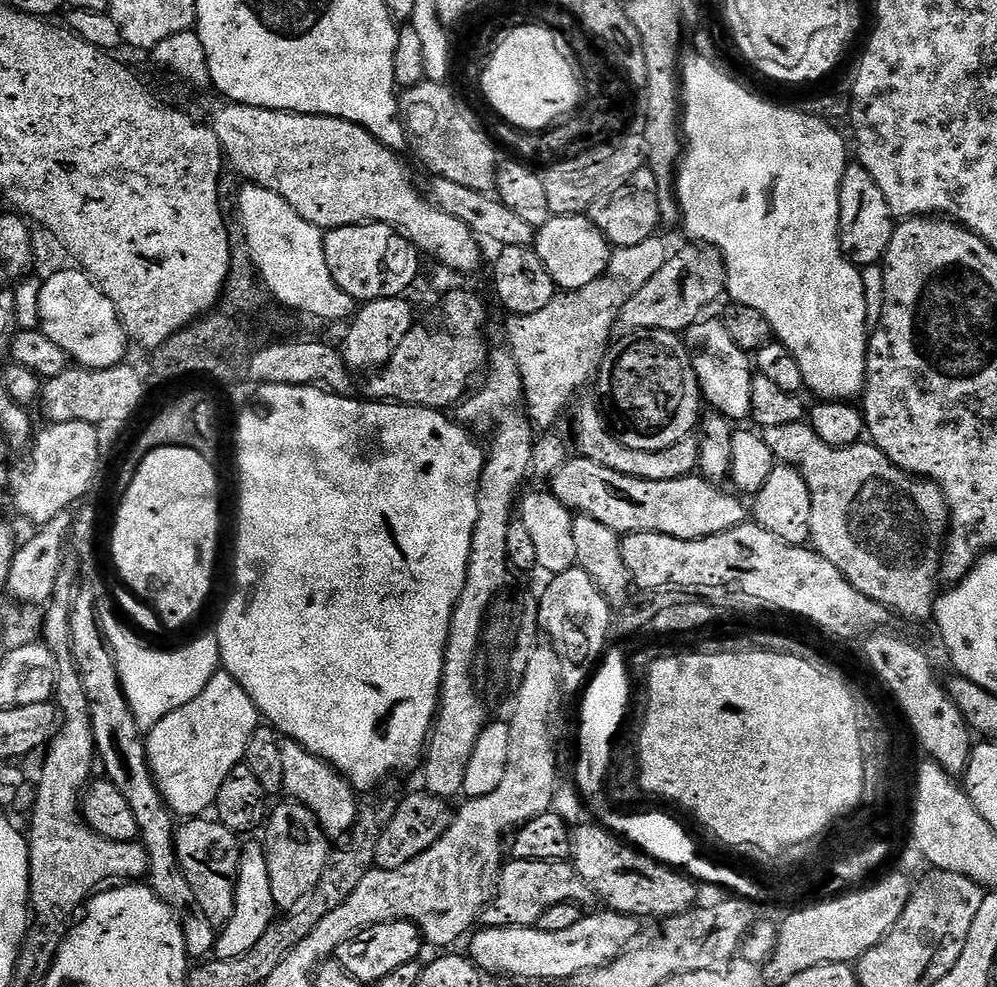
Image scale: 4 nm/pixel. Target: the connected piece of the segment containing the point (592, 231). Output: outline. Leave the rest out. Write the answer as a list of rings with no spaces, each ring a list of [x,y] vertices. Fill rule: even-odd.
[[[587,214],[578,216],[553,216],[546,222],[546,226],[538,229],[534,241],[538,258],[542,258],[542,266],[554,278],[557,289],[569,292],[582,290],[582,286],[590,286],[590,282],[599,280],[609,271],[613,247],[594,226],[594,222]]]

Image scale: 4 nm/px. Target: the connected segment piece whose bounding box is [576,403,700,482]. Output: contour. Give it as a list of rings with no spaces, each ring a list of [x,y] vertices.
[[[584,404],[576,412],[576,448],[583,459],[598,462],[598,466],[606,466],[606,470],[618,470],[618,474],[650,482],[670,482],[674,478],[690,476],[697,471],[700,462],[699,439],[689,438],[666,450],[630,450],[630,446],[616,437],[603,411],[593,404]]]

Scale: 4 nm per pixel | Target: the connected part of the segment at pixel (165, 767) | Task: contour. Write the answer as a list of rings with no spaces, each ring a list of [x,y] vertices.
[[[217,670],[210,678],[206,690],[194,698],[194,702],[186,702],[178,710],[166,714],[157,724],[146,732],[148,761],[150,770],[156,779],[158,790],[177,817],[200,818],[204,812],[213,807],[218,798],[218,790],[222,790],[222,782],[226,782],[226,774],[240,765],[246,754],[246,742],[250,742],[250,734],[261,723],[262,717],[256,711],[254,702],[233,676],[223,670]]]

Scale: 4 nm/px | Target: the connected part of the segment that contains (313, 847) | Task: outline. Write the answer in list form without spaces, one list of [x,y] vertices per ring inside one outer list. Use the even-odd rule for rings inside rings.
[[[295,802],[287,803],[271,809],[262,837],[266,866],[270,866],[270,890],[274,890],[274,902],[280,910],[295,908],[318,886],[318,878],[322,878],[330,855],[330,838],[311,810]]]

